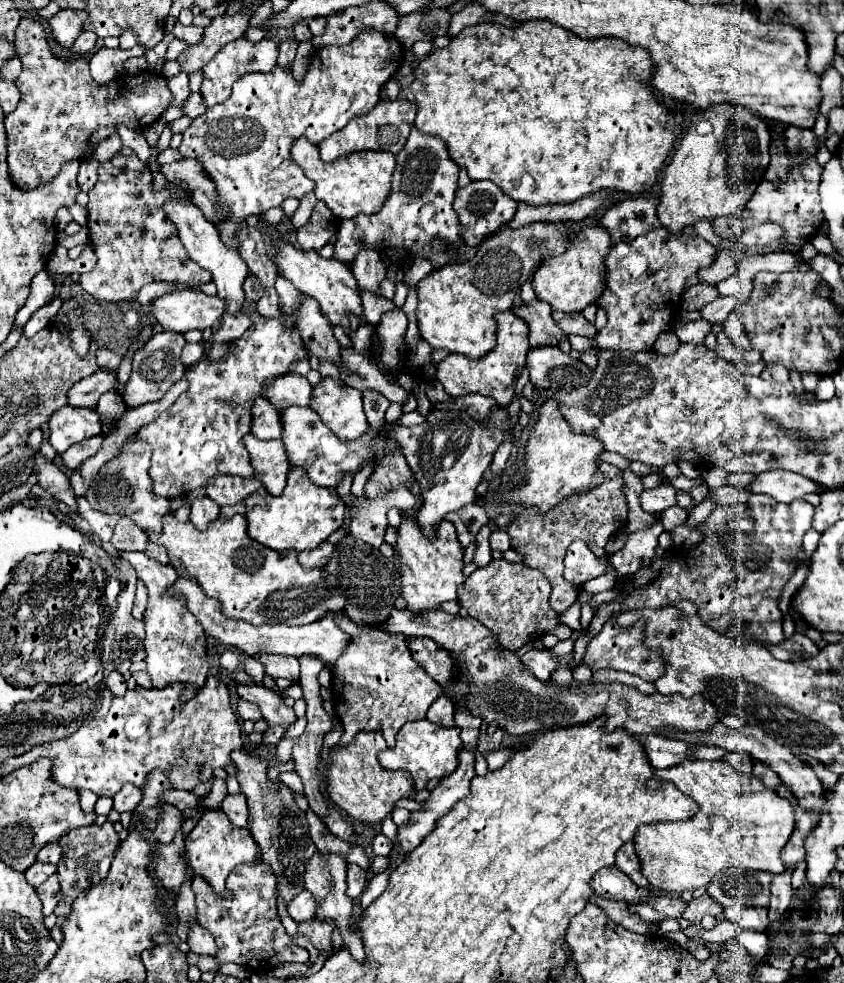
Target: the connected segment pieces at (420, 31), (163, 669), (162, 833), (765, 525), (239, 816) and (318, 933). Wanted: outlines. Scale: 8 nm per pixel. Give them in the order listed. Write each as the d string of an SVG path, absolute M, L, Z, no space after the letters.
M448 9L408 13L408 15L402 15L394 35L404 47L412 47L416 41L434 41L440 35L448 35L450 17L452 15L448 13Z
M122 551L120 557L130 561L130 565L136 569L138 579L144 581L144 585L148 587L148 607L144 611L144 625L146 625L144 661L152 677L152 685L156 689L164 689L170 683L184 683L182 701L190 701L208 677L208 669L210 669L210 663L206 657L208 643L206 643L204 629L200 629L200 623L196 621L196 617L188 613L184 601L168 593L170 585L178 577L176 569L172 565L162 565L156 559L150 559L146 553L138 553L138 551Z
M162 803L160 805L160 817L158 817L158 823L154 829L154 837L160 843L170 843L174 833L182 827L182 817L184 817L184 813L180 813L176 807Z
M750 495L742 503L716 505L710 517L698 527L702 531L702 541L688 549L688 555L680 559L662 559L652 561L648 567L642 567L634 575L622 579L616 585L614 601L620 603L622 611L632 609L660 609L676 599L688 599L698 607L698 617L716 633L726 637L752 635L766 639L768 643L782 643L782 613L778 609L778 597L784 583L794 575L794 557L802 547L802 537L812 525L814 507L802 499L792 501L790 505L772 501L766 495Z
M242 793L226 795L220 809L228 815L232 825L236 825L236 827L248 825L248 805L246 805L246 797Z
M312 919L312 921L306 921L306 923L298 925L298 933L306 935L318 951L328 951L330 949L332 929L334 929L332 921L318 921L318 919Z

